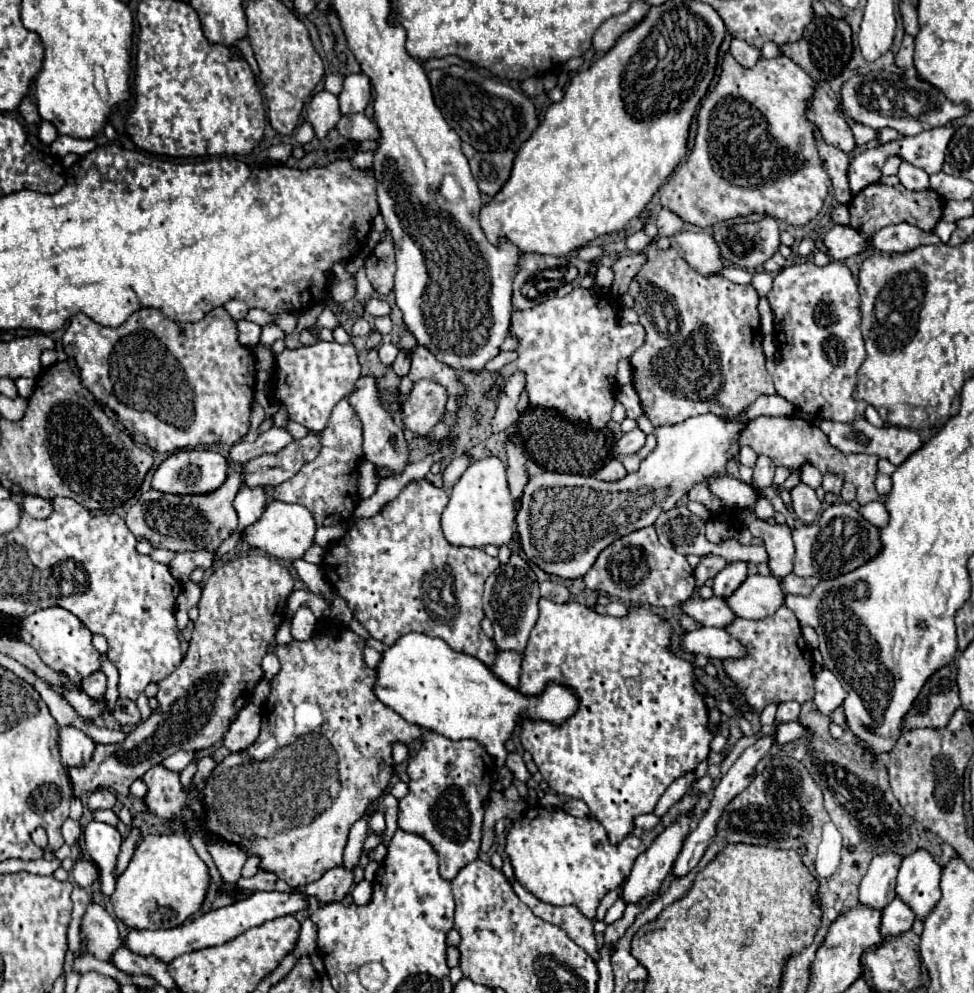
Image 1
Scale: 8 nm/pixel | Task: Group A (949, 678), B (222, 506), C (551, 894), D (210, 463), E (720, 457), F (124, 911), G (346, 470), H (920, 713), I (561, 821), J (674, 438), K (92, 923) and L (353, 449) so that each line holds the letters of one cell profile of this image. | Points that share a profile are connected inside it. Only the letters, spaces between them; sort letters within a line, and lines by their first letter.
A H
B
C I
D
E J
F
G L
K

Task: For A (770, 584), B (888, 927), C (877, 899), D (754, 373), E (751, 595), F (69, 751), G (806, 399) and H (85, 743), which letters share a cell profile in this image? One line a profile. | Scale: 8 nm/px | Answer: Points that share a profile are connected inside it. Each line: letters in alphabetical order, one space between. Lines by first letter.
A E
B
C
D
F H
G

